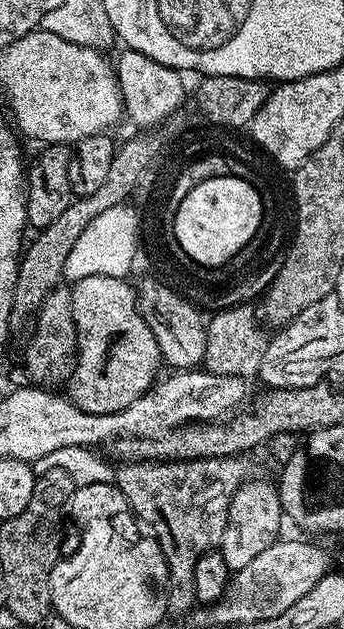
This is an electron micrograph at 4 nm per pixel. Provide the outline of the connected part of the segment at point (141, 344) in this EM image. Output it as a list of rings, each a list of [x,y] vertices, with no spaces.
[[[98,275],[97,277],[85,277],[84,279],[74,280],[72,291],[69,291],[69,310],[73,321],[75,322],[75,346],[77,348],[77,354],[75,357],[75,364],[73,370],[69,376],[69,386],[71,385],[71,392],[69,392],[69,398],[76,404],[81,410],[89,414],[111,414],[117,413],[119,410],[125,409],[131,402],[141,398],[148,390],[150,390],[153,384],[156,382],[159,367],[161,368],[161,360],[159,357],[159,346],[157,341],[153,337],[153,333],[146,319],[144,319],[141,312],[139,312],[139,305],[137,302],[137,291],[134,286],[127,284],[126,278],[118,279],[117,277],[105,277],[104,275]]]

